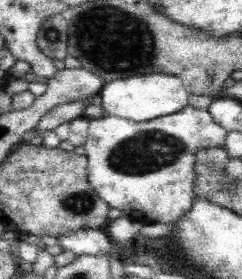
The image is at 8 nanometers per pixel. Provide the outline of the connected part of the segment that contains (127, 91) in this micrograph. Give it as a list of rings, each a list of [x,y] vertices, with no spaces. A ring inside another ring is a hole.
[[[166,72],[114,79],[114,81],[105,82],[98,94],[102,99],[101,106],[105,115],[115,115],[136,123],[178,113],[188,105],[188,97],[190,97],[185,83],[178,76]]]

